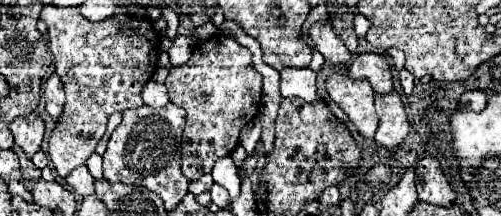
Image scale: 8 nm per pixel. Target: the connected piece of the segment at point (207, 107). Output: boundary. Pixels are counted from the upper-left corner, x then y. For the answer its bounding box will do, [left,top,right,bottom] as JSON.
[165,33,263,181]

